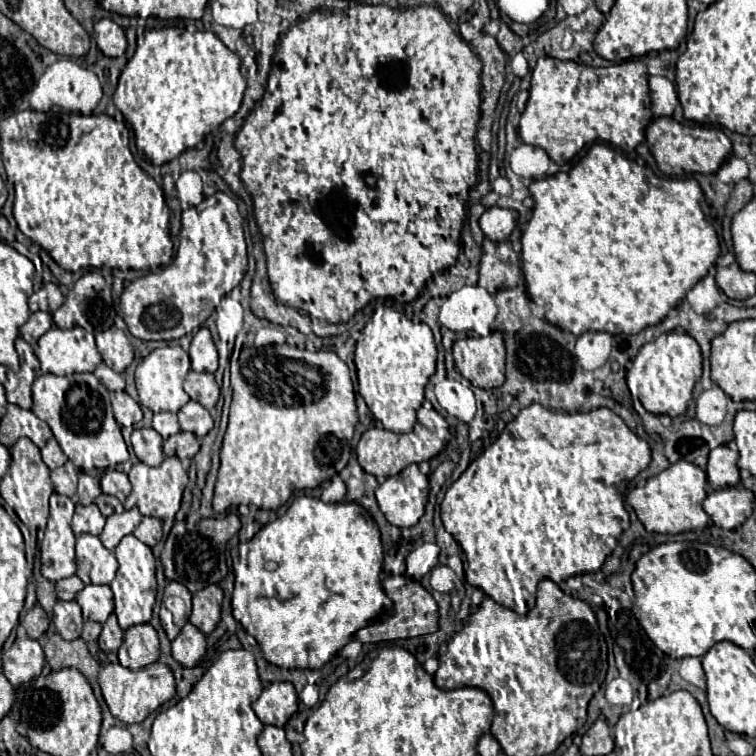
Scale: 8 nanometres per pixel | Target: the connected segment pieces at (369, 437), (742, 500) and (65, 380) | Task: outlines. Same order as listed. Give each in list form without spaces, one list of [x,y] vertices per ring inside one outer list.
[[[421,405],[421,409],[417,411],[417,423],[415,423],[413,431],[409,431],[405,435],[397,435],[393,431],[379,429],[379,427],[371,427],[369,431],[365,431],[357,445],[357,459],[359,459],[359,465],[367,473],[371,473],[375,477],[391,477],[391,475],[401,473],[411,463],[429,461],[431,457],[439,455],[445,449],[449,437],[451,437],[449,423],[433,407]]]
[[[727,487],[723,491],[711,491],[703,501],[703,509],[712,523],[721,529],[739,527],[753,511],[755,495],[745,487]]]
[[[45,373],[37,377],[33,383],[31,411],[51,427],[63,453],[81,471],[115,469],[129,459],[121,429],[111,413],[109,391],[93,373],[73,373],[65,377]]]

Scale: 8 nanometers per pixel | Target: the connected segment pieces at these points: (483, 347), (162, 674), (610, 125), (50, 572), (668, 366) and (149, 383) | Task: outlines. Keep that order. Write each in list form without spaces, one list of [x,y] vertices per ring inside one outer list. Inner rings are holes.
[[[500,331],[491,332],[489,337],[455,341],[453,357],[457,369],[467,381],[471,381],[471,385],[479,389],[495,389],[505,383],[505,344]]]
[[[159,661],[139,669],[131,671],[119,663],[109,663],[99,673],[99,687],[103,693],[105,703],[109,705],[113,717],[121,719],[123,723],[141,723],[149,713],[159,709],[163,703],[173,699],[175,695],[175,677],[171,669]]]
[[[541,57],[533,69],[529,101],[518,126],[520,140],[537,145],[557,163],[569,162],[587,143],[607,143],[631,153],[645,141],[645,127],[653,121],[645,63],[633,59],[609,67],[587,67],[575,61]]]
[[[59,493],[51,495],[51,515],[45,529],[45,539],[39,545],[41,574],[49,581],[59,581],[75,575],[75,535],[71,531],[75,503]]]
[[[673,330],[663,333],[655,341],[645,343],[641,347],[641,351],[637,353],[637,357],[633,361],[633,367],[627,371],[627,385],[629,385],[631,395],[639,397],[639,401],[643,403],[643,407],[649,413],[655,413],[655,415],[665,413],[669,417],[677,417],[677,415],[683,415],[687,411],[687,405],[689,405],[691,395],[693,395],[693,387],[699,381],[699,377],[701,377],[701,349],[699,349],[697,341],[686,332]]]
[[[159,347],[151,351],[135,369],[135,383],[139,393],[139,403],[149,407],[153,413],[159,411],[179,411],[187,401],[189,395],[183,391],[183,381],[187,371],[191,369],[189,355],[179,347]]]

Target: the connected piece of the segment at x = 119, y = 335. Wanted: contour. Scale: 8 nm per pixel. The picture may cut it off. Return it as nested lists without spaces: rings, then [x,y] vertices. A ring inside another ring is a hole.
[[[115,327],[99,333],[99,353],[117,373],[123,373],[133,361],[133,345],[129,343],[127,335]]]

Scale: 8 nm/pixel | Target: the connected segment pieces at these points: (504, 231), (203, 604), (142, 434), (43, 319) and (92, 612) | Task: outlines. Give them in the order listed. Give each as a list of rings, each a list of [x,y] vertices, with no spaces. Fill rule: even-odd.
[[[489,207],[481,217],[481,229],[489,241],[507,241],[517,225],[517,213],[511,209]]]
[[[207,585],[207,589],[201,589],[199,593],[193,595],[193,613],[189,621],[209,635],[215,625],[219,623],[219,611],[223,603],[223,591],[219,585]]]
[[[137,429],[131,433],[131,447],[139,461],[157,467],[165,455],[163,455],[163,437],[155,429]]]
[[[37,311],[37,313],[31,313],[31,317],[27,319],[27,323],[21,327],[21,337],[27,343],[35,345],[37,339],[43,333],[47,333],[51,327],[53,327],[53,317],[49,313],[45,313],[45,311]]]
[[[87,585],[77,593],[77,603],[85,619],[105,623],[113,611],[113,591],[109,585]]]

